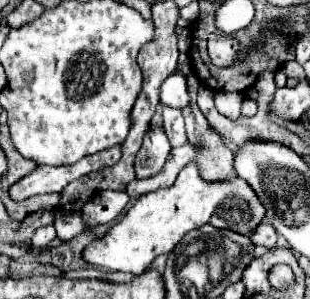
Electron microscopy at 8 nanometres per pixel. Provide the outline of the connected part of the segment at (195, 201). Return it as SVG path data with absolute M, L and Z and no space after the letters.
M189 163L171 187L141 195L119 223L83 249L83 259L95 267L139 275L157 255L171 253L173 247L193 229L213 225L217 229L249 235L261 223L263 215L261 201L243 179L235 177L229 179L229 183L205 183L197 175L197 165Z

